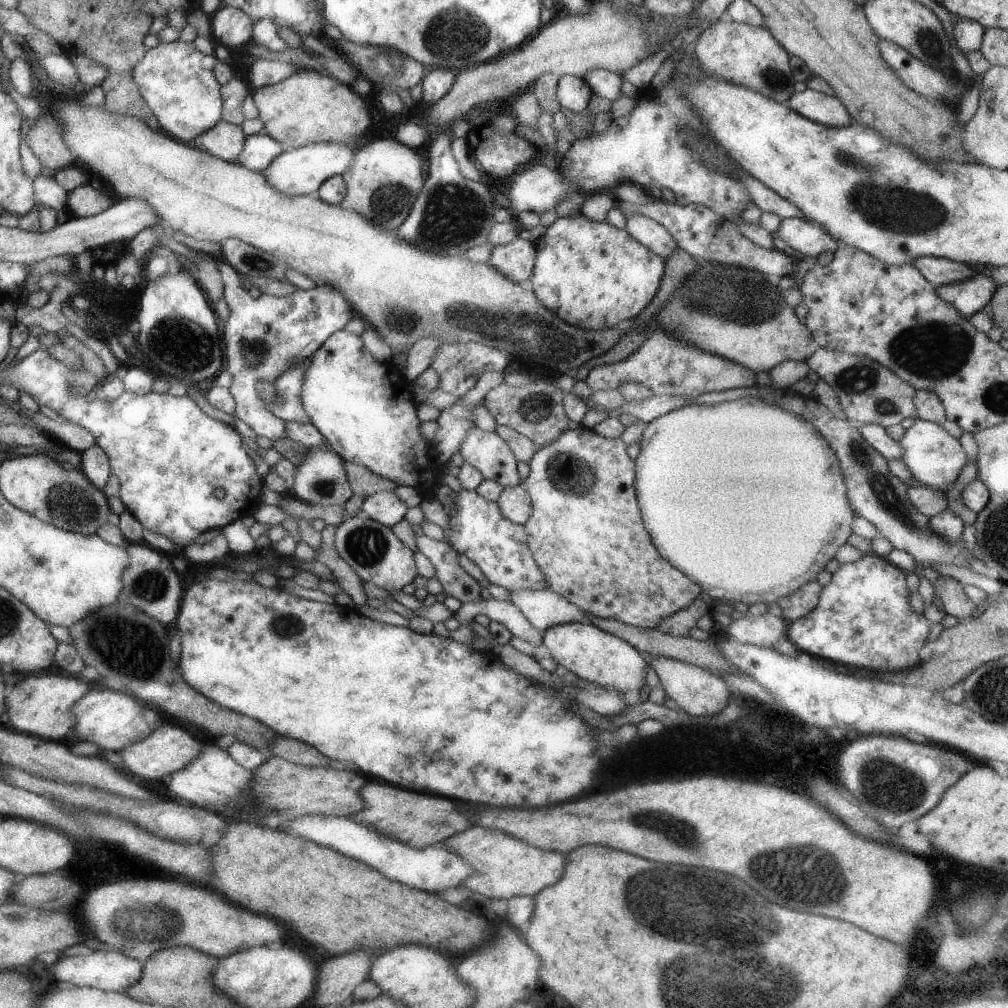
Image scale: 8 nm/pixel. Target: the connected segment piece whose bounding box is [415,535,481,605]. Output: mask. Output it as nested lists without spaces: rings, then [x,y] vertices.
[[[421,535],[415,537],[416,546],[435,568],[435,576],[443,587],[445,596],[452,596],[460,604],[476,603],[481,597],[481,587],[457,563],[457,552],[445,540],[435,540]]]

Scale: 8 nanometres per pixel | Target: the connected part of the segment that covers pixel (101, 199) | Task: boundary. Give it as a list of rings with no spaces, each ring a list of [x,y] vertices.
[[[87,183],[67,192],[64,202],[67,218],[90,217],[113,206],[116,200],[111,200],[101,188],[104,189],[103,186],[100,186],[100,189],[97,190],[94,183]]]

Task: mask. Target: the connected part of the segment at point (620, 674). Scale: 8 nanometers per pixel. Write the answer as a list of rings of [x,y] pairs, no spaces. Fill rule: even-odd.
[[[589,622],[549,627],[543,632],[542,643],[559,670],[573,672],[575,676],[598,684],[601,688],[613,689],[623,695],[627,690],[639,691],[639,688],[646,684],[649,664],[641,658],[638,650]]]

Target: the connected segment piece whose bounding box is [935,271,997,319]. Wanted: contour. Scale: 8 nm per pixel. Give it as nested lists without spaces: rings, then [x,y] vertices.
[[[975,271],[966,281],[938,286],[935,292],[941,300],[953,306],[963,318],[968,319],[985,308],[996,286],[990,278]]]

